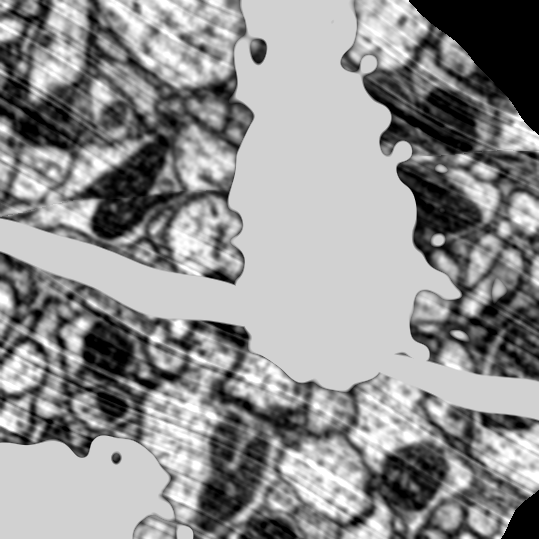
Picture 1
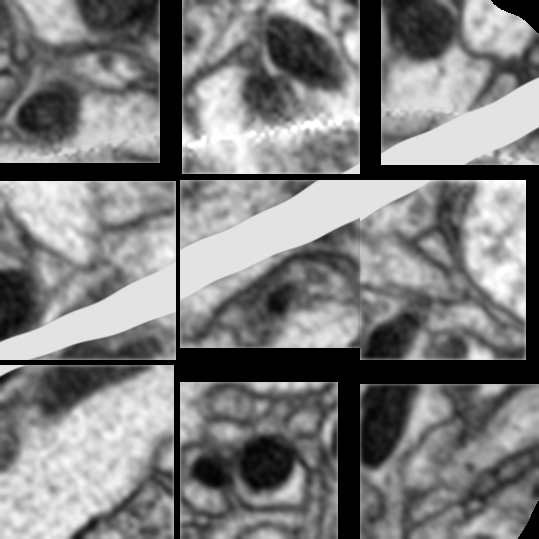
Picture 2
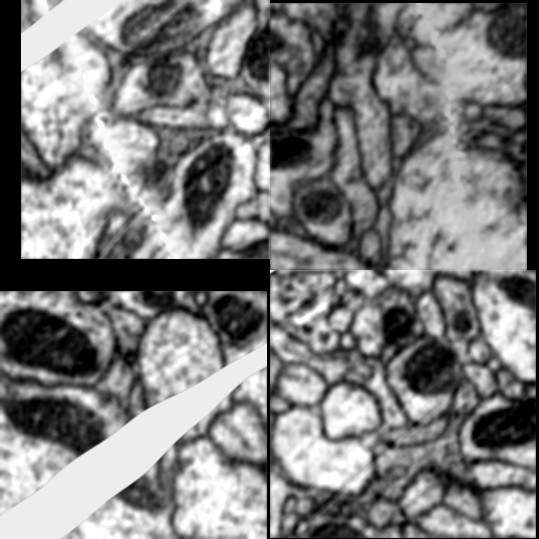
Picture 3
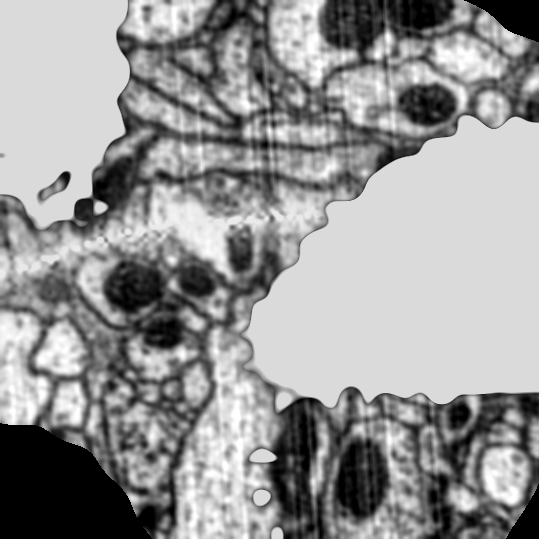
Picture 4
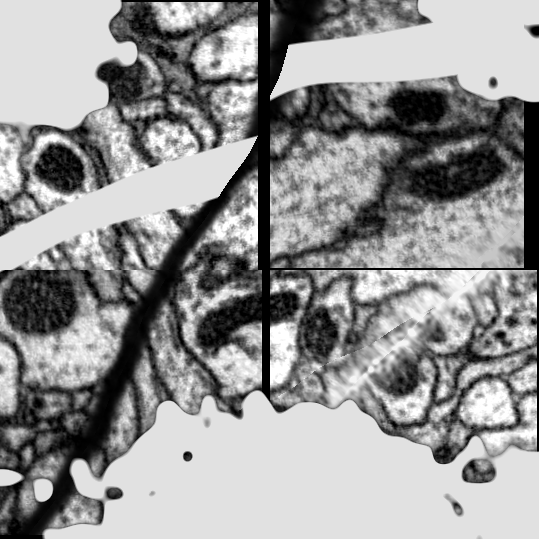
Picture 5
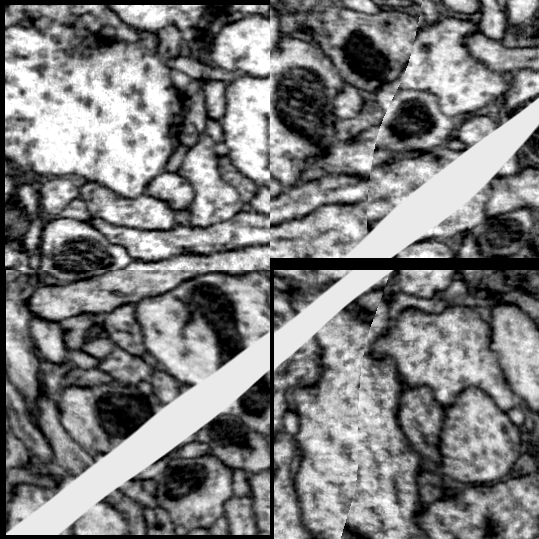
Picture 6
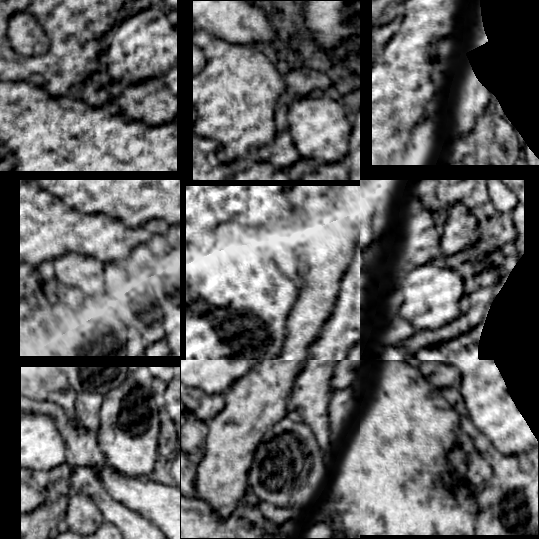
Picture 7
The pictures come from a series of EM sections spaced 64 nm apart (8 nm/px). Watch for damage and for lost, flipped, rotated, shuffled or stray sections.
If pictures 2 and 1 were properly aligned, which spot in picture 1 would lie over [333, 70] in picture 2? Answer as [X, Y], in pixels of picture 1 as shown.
[408, 178]

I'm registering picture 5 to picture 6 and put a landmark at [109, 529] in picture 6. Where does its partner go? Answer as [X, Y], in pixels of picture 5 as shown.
[490, 393]

